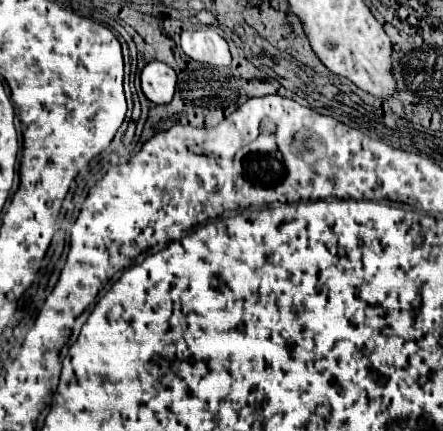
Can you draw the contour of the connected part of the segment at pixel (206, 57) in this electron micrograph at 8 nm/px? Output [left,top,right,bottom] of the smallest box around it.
[181,27,231,67]

